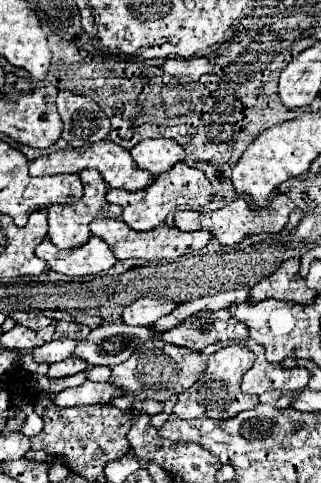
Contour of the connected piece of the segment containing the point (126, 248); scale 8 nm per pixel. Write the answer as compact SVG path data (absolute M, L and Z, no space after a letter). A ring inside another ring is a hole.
M95 219L89 223L89 229L95 237L103 239L109 249L115 253L117 259L143 259L143 261L175 261L177 257L183 257L183 253L187 251L195 251L205 247L213 235L209 231L197 231L197 233L185 233L179 231L177 227L169 227L169 225L159 225L151 231L133 231L131 227L127 227L125 221L121 219Z

